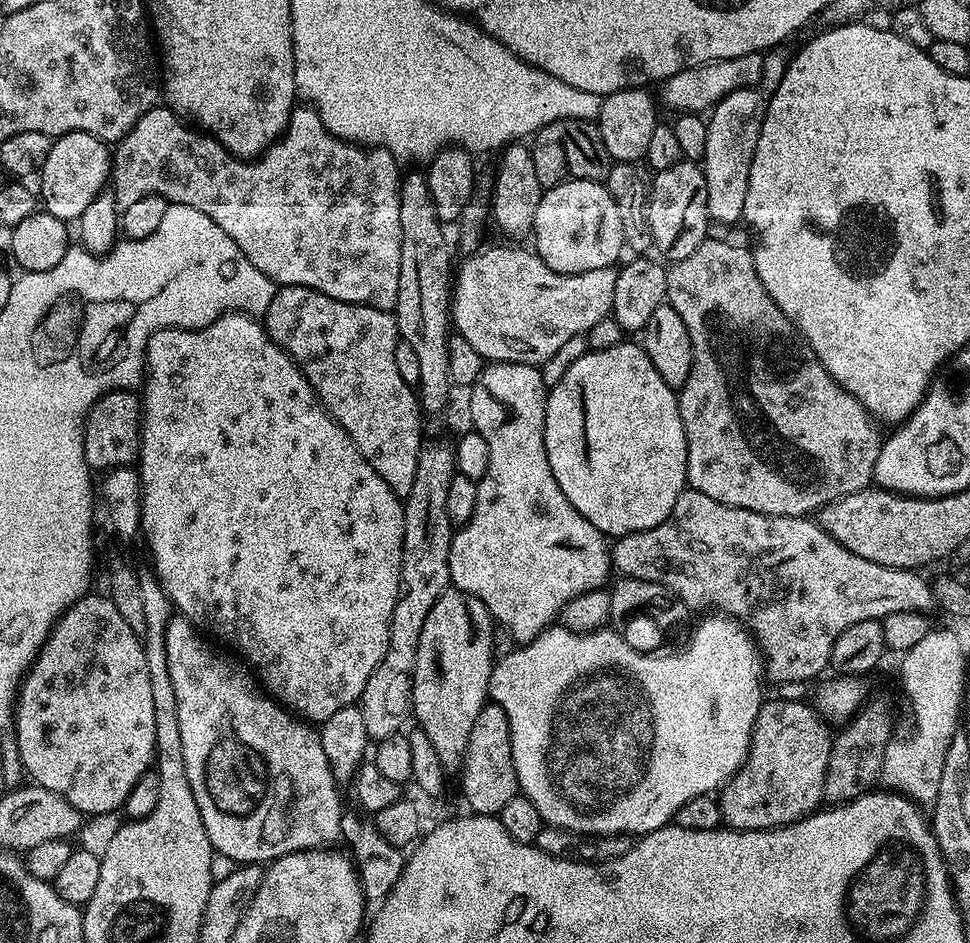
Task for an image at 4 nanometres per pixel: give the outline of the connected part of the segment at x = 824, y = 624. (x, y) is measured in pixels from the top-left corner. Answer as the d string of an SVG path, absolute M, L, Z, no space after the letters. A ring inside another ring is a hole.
M686 490L678 494L678 502L674 502L674 510L658 526L650 530L638 530L634 534L626 534L619 537L611 545L612 567L618 573L628 576L633 581L649 580L658 582L672 591L681 605L689 604L692 608L708 608L704 610L715 610L717 613L725 616L732 616L739 620L756 642L757 648L762 653L762 663L764 666L764 675L770 681L773 680L776 686L786 682L809 682L824 667L829 667L832 657L832 647L838 638L838 634L845 632L854 622L866 622L867 620L883 620L886 614L898 614L899 612L922 612L931 613L934 608L932 598L932 586L927 579L923 580L919 571L911 568L891 568L890 566L878 566L878 562L866 562L866 558L858 558L858 554L850 554L846 546L834 542L826 530L820 528L815 519L808 516L771 516L770 514L758 514L754 510L742 510L734 506L726 506L722 502L714 502L714 498L706 498L706 494Z

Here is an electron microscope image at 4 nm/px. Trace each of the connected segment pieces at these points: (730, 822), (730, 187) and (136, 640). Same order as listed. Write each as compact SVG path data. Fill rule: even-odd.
M765 699L754 722L748 757L731 780L719 789L718 799L723 823L737 830L781 828L783 824L792 824L817 811L824 800L824 783L834 735L833 729L827 727L831 728L811 703L804 700Z
M759 87L739 88L723 96L707 117L706 154L702 167L706 178L708 215L715 223L716 220L720 224L741 223L750 182L750 162L762 134L767 109L765 93Z
M86 594L78 602L74 602L67 610L56 619L52 627L52 633L44 640L44 645L36 653L36 660L30 665L20 681L20 691L16 693L16 711L14 713L14 739L16 749L20 755L20 767L29 776L33 785L54 790L66 802L70 802L81 814L88 812L92 816L104 816L107 812L123 809L130 790L134 790L134 782L144 772L153 767L156 755L156 743L154 742L154 698L150 691L150 670L146 666L146 654L141 637L134 634L127 626L125 619L118 614L114 602L107 595L92 596Z

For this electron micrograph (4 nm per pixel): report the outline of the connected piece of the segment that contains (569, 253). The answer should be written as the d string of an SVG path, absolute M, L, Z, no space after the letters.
M567 180L553 188L544 188L542 198L538 202L538 214L534 214L531 239L536 240L534 251L542 258L542 262L546 262L548 269L567 276L582 274L586 270L613 267L620 252L625 251L618 206L614 206L614 198L610 198L607 187L599 180Z

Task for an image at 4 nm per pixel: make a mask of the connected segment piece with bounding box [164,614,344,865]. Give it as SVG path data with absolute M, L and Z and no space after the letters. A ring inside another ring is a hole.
M173 614L168 619L164 649L166 666L170 666L170 682L174 682L174 694L178 698L178 726L182 729L182 755L186 757L186 778L190 778L190 790L194 790L194 802L198 802L198 814L202 814L202 826L206 826L206 834L213 849L226 854L226 858L235 860L237 865L263 865L290 852L335 845L335 840L344 828L344 804L340 801L341 785L332 776L326 750L322 750L319 731L269 696L258 683L257 677L235 655L223 656L218 649L211 648L203 638L205 639L196 625L191 624L184 616Z

